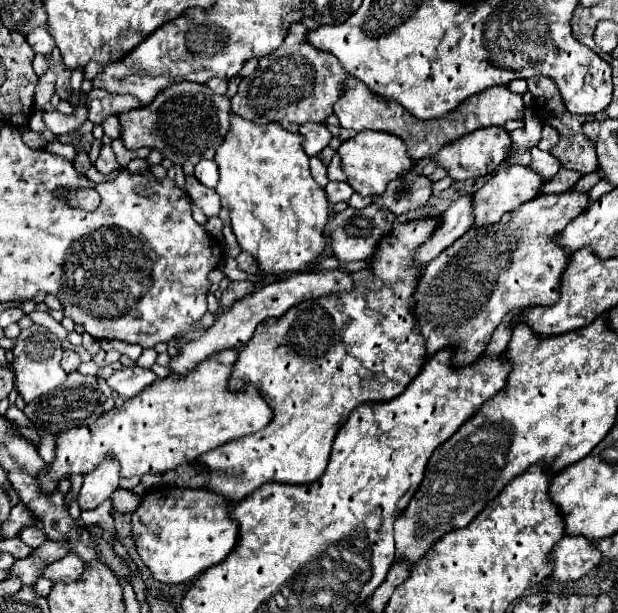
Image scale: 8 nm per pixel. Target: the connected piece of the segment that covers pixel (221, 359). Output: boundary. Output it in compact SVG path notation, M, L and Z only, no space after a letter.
M226 349L224 353L216 353L216 357L210 357L202 365L198 365L192 373L186 377L166 377L156 379L148 389L138 393L136 397L124 401L122 407L114 407L102 417L98 417L96 425L90 427L76 427L56 437L56 459L46 469L46 473L40 475L40 483L44 493L50 493L58 487L58 481L62 477L68 477L72 473L90 473L104 461L108 455L114 455L122 463L122 477L142 477L146 473L164 473L168 469L176 469L182 463L190 463L198 459L200 455L246 435L252 435L260 429L264 429L272 419L272 409L262 399L262 395L248 385L246 389L230 389L228 379L232 373L232 367L238 359L238 349Z

